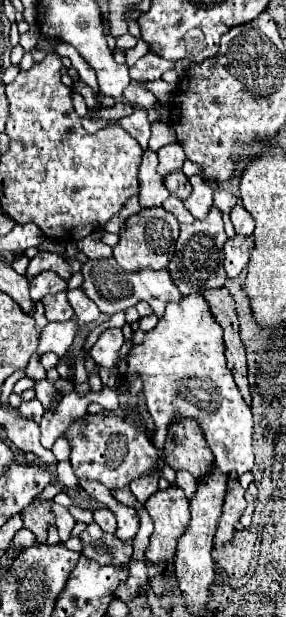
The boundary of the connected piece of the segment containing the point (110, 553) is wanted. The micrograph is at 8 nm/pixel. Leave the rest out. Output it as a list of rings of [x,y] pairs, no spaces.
[[[89,524],[81,532],[81,540],[85,542],[83,554],[99,564],[111,564],[111,566],[125,566],[131,560],[133,546],[127,542],[123,544],[111,534],[105,534],[97,524]]]

